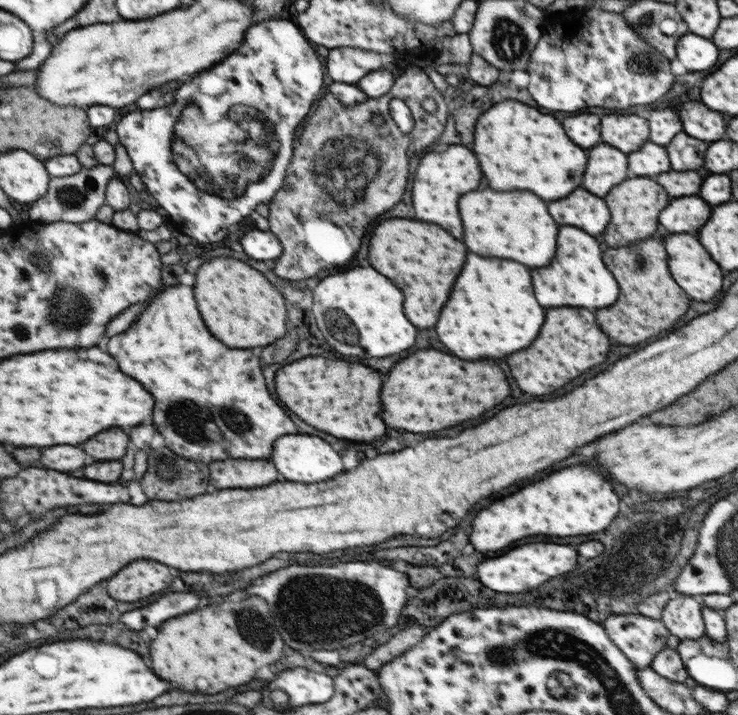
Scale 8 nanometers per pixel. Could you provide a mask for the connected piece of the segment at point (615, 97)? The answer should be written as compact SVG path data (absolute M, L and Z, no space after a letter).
M578 8L565 14L555 12L551 16L543 17L541 37L532 49L526 70L530 76L528 90L540 106L562 112L574 112L584 106L630 108L656 102L674 84L671 60L634 32L633 26L622 13Z

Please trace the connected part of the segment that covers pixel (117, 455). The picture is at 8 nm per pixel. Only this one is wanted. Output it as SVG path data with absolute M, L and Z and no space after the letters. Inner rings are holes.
M106 430L106 434L98 434L98 438L90 438L84 444L84 452L96 460L120 460L128 450L128 436L118 430Z

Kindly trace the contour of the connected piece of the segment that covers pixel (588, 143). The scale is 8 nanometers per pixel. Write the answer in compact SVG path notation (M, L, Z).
M580 114L564 120L564 130L570 140L580 148L592 148L602 142L600 138L600 116L596 114Z

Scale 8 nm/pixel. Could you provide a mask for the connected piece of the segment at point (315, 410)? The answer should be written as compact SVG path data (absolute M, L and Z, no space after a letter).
M322 356L300 358L276 372L280 400L306 424L336 438L342 434L344 440L370 442L386 434L386 424L380 418L380 388L382 376L376 370L350 362L326 360Z

